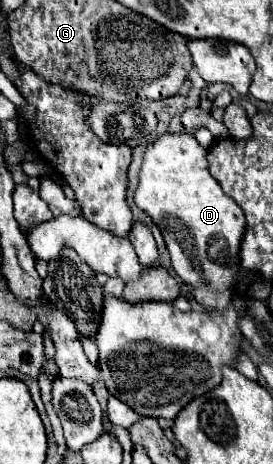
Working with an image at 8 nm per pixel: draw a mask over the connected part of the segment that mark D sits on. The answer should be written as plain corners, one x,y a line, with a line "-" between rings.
163,133
153,143
147,145
143,155
143,165
139,171
139,185
135,189
135,205
145,211
153,223
161,229
167,251
171,255
171,265
175,273
195,287
195,299
207,309
221,309
231,299
237,275
239,275
239,243
245,231
245,215
237,203
223,193
219,183
211,177
207,159
207,149
201,147
193,135
187,133

